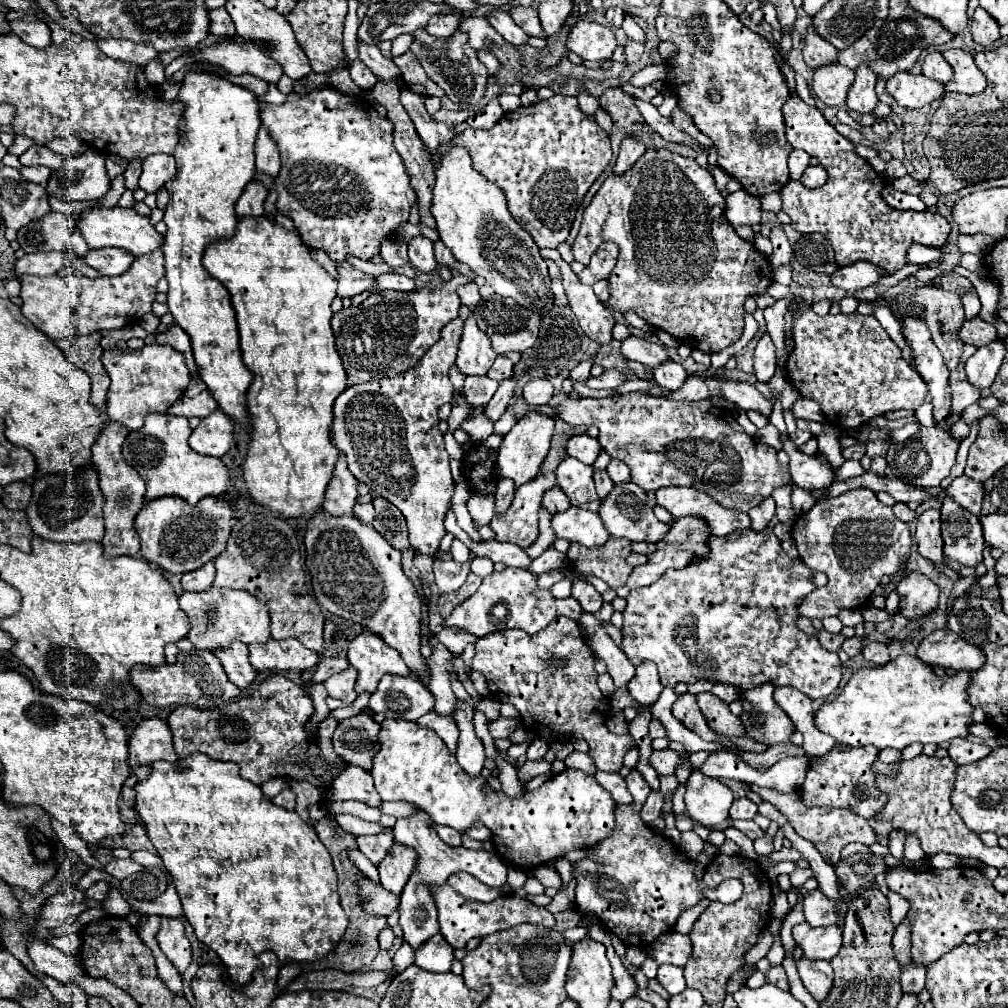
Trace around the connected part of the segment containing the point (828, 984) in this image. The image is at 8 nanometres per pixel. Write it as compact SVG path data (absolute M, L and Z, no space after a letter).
M802 956L796 966L806 990L816 998L816 1002L822 1002L826 998L826 992L830 992L832 988L830 964L826 960L808 960Z

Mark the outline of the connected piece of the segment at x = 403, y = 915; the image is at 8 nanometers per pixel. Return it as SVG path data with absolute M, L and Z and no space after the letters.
M416 810L416 814L408 818L396 820L394 826L394 840L406 846L412 846L418 852L418 868L412 872L410 880L406 882L400 898L400 926L404 930L404 940L418 950L426 940L430 940L434 934L438 934L438 912L434 908L434 898L430 896L430 888L434 884L444 884L446 878L452 872L468 872L474 878L478 878L482 884L490 888L502 888L506 884L506 872L508 866L506 862L496 854L496 852L486 852L486 850L466 850L464 846L460 848L450 848L440 840L440 836L434 830L434 822L430 816L422 810Z

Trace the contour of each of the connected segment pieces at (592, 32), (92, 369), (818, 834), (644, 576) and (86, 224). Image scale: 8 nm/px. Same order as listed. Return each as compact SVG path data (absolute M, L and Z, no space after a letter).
M580 20L566 42L568 50L578 54L584 60L610 60L616 44L616 38L608 26L600 26L590 20Z
M90 334L90 336L74 336L66 340L54 340L54 344L64 352L68 362L84 370L92 380L92 394L90 402L104 412L106 408L106 388L108 388L108 376L102 368L102 348L100 348L102 334Z
M750 784L750 790L760 794L762 800L774 804L774 808L794 826L794 830L798 832L798 836L810 840L814 844L814 848L822 854L822 858L836 866L840 862L840 852L846 844L850 842L862 842L862 844L874 844L874 830L872 826L862 820L860 816L854 816L854 812L846 812L846 810L838 810L838 808L808 808L806 812L800 814L800 794L798 792L776 792L776 790L768 790L768 788L760 788L756 784Z
M686 516L686 518L676 520L674 524L670 522L670 532L664 536L662 542L656 544L656 552L650 554L648 564L636 566L636 568L632 570L632 574L628 576L626 588L628 588L628 590L636 590L636 588L650 586L652 582L658 580L658 576L662 576L662 574L666 572L666 568L674 568L674 570L686 568L694 558L706 556L706 552L708 552L708 546L706 546L708 538L712 538L712 536L710 536L710 528L706 528L706 522L704 522L704 520Z
M114 206L114 208L92 208L92 210L86 210L86 212L82 212L78 216L76 228L80 230L80 234L86 240L88 248L116 246L116 248L124 248L124 250L132 252L134 256L144 256L144 254L148 254L152 250L158 250L164 244L164 238L154 230L150 220L146 216L140 216L134 208Z

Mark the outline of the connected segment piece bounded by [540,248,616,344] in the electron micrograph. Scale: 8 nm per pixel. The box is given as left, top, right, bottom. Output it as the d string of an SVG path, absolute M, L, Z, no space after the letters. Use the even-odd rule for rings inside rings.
M543 248L540 254L542 258L554 260L558 264L564 292L568 296L568 304L576 314L586 336L598 344L610 344L612 328L616 324L612 312L596 298L590 286L580 284L578 276L570 270L570 266L562 259L557 249Z

